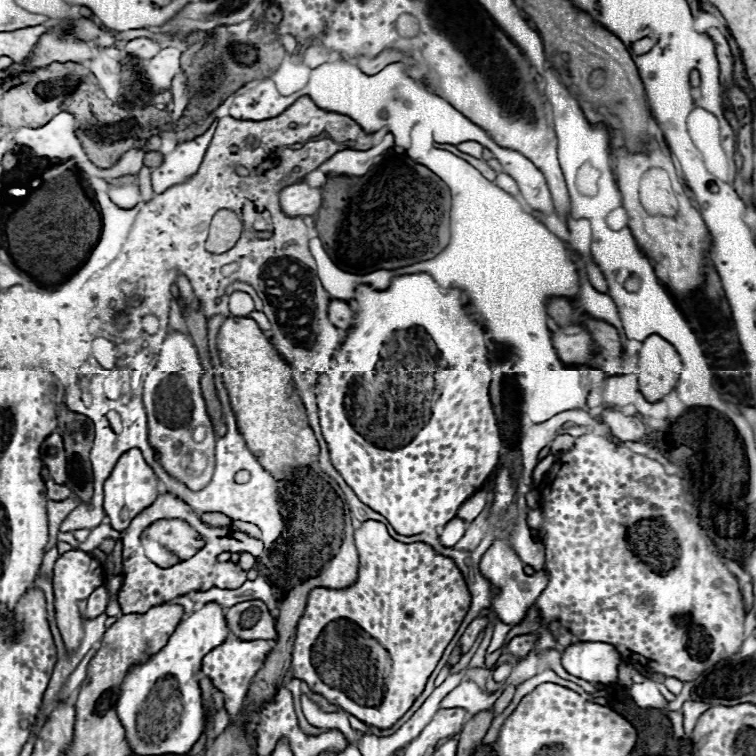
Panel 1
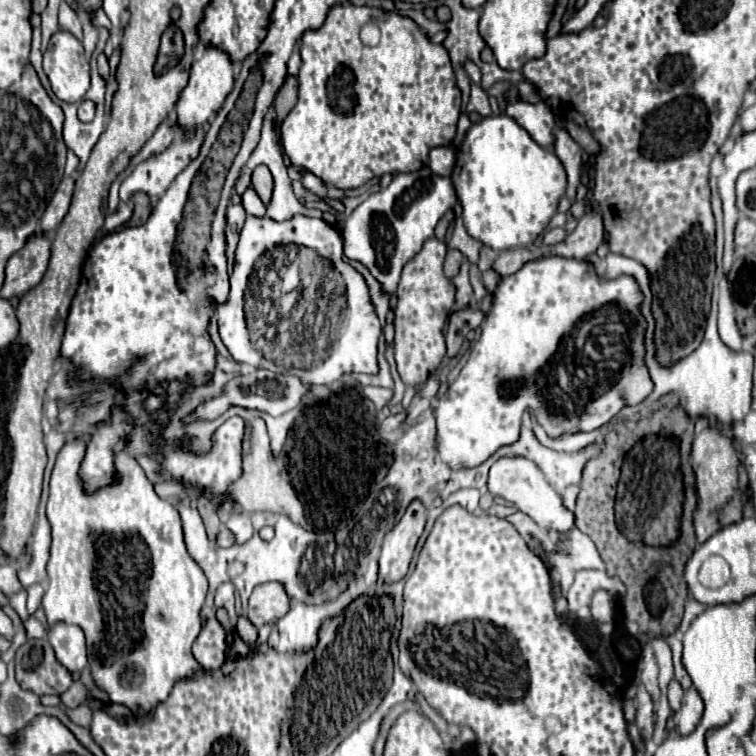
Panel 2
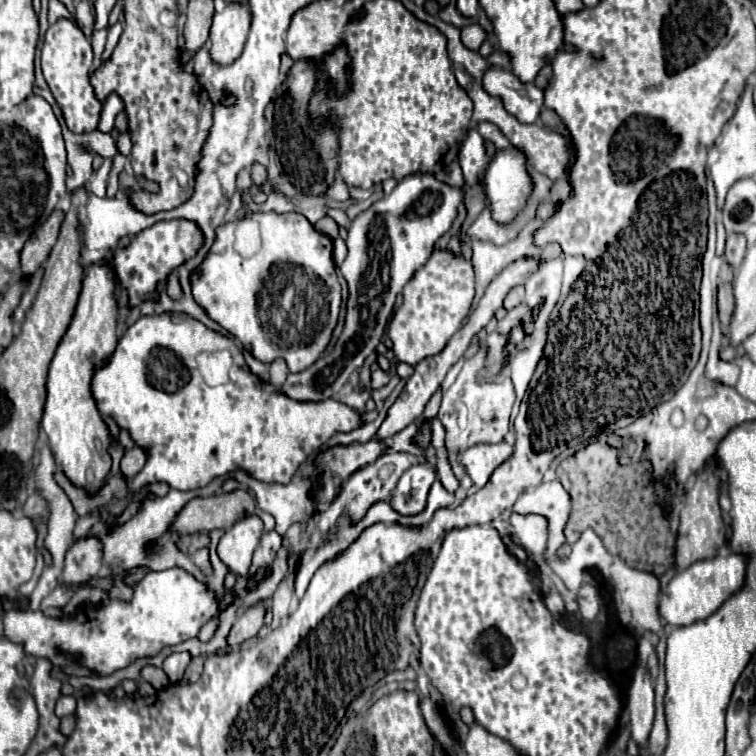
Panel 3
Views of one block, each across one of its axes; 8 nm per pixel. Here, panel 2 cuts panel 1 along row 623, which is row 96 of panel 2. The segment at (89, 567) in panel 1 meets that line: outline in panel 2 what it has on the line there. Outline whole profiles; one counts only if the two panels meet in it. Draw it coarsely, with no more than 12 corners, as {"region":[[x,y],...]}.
{"region":[[58,30],[44,54],[52,92],[80,102],[90,88],[82,44]]}

